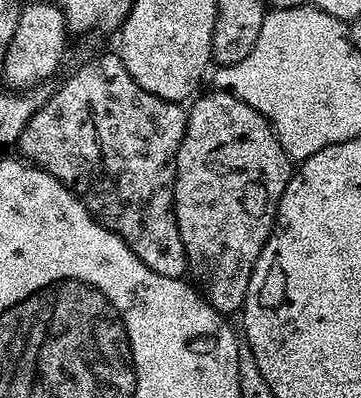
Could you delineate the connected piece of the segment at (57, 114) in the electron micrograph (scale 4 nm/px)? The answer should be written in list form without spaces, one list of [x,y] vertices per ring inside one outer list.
[[[110,50],[80,65],[55,92],[47,95],[40,110],[24,126],[16,148],[34,167],[42,168],[71,189],[96,223],[116,233],[154,275],[181,281],[188,269],[184,242],[180,242],[174,217],[174,175],[176,154],[186,136],[187,115],[181,103],[148,94],[128,74],[117,51]]]

